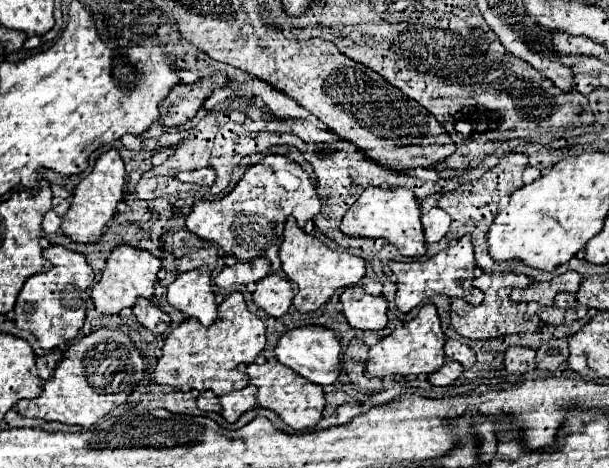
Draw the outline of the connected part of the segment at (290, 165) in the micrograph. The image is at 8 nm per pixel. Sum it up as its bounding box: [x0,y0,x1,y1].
[186,155,320,271]

